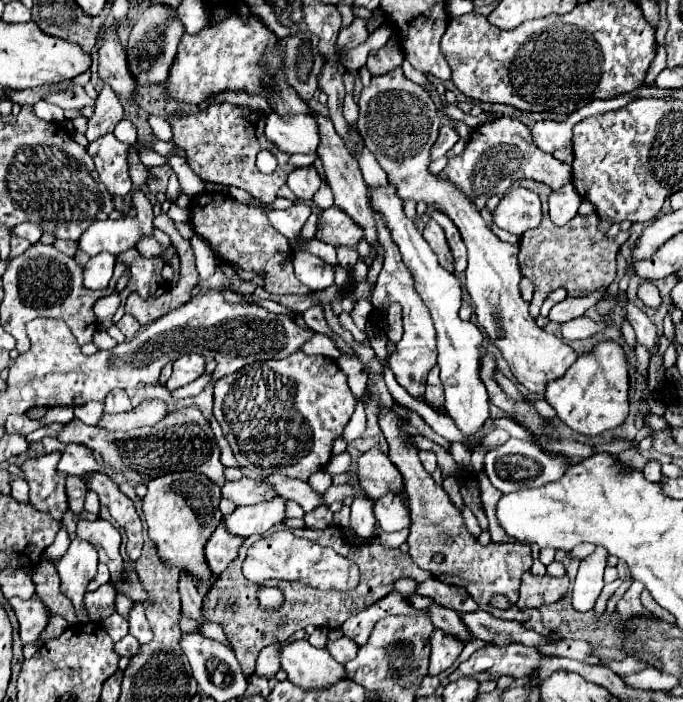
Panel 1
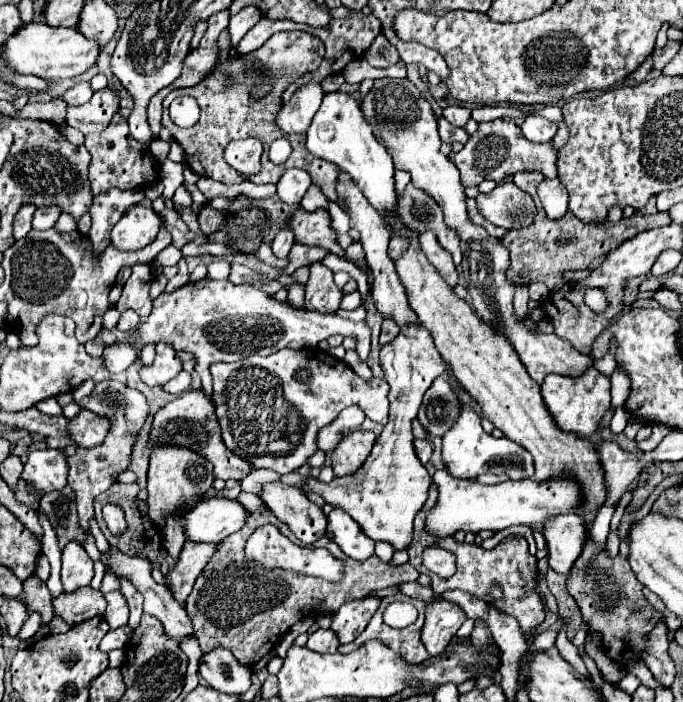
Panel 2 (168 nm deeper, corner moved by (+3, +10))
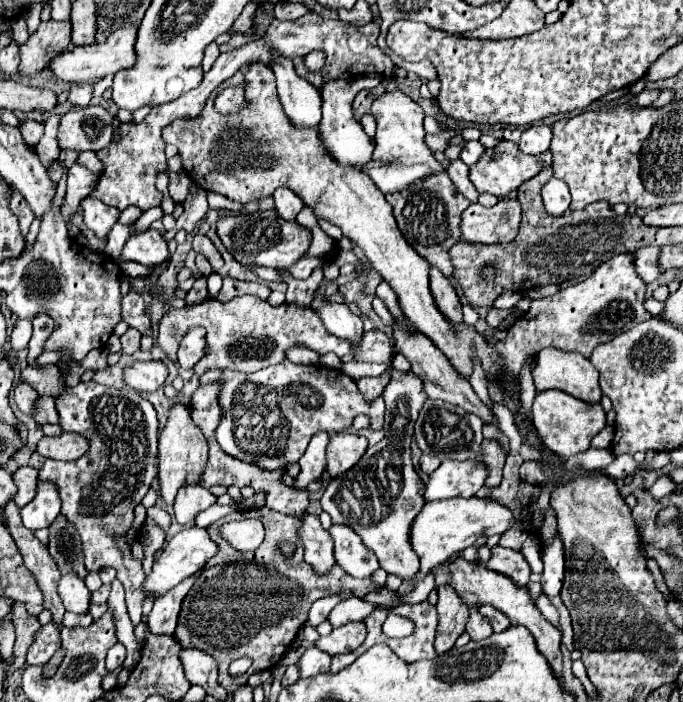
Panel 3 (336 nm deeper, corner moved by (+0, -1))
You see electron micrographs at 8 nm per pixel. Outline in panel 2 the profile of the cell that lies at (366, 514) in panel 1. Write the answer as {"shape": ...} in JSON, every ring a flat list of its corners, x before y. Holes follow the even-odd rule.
{"shape":[[333,509,329,515,329,525,327,525,327,535,333,539,347,557,355,561,365,561,375,553,375,543,361,531,361,527,343,511,343,509]]}

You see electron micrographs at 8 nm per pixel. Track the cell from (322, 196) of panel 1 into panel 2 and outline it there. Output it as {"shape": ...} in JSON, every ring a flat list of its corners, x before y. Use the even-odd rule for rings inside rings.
{"shape":[[311,185,301,201,301,207,305,211,317,211,317,209,325,209,329,211,329,201,325,199,325,195,321,193,321,189,317,189,317,185]]}

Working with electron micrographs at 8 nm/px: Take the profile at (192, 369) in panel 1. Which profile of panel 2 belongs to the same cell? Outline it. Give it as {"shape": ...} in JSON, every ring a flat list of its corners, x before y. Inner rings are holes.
{"shape":[[157,343,155,347,155,361,151,365,143,365,139,369,141,381,149,387,165,385,169,379,173,379,181,371,181,361,173,349,165,343]]}

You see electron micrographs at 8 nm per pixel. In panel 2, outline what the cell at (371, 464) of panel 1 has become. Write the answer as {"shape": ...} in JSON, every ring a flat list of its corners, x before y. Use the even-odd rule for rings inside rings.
{"shape":[[357,429,343,435,331,453,333,473,341,477,341,475,351,475,353,471,357,471,367,459,373,443,375,443,375,435,371,431]]}

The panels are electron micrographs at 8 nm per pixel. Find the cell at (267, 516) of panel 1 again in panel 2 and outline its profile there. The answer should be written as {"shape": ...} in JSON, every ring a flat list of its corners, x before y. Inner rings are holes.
{"shape":[[211,497,199,501,187,513,183,529,185,539,193,543,221,543,225,537,245,525,247,511,235,499]]}

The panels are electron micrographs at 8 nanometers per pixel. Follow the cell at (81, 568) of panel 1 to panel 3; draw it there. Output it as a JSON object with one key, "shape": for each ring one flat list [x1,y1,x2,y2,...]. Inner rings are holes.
{"shape":[[68,572,60,578,58,592,60,592,60,598,62,598,66,610,70,610,74,614,84,614,88,610,92,594,86,588,84,580,80,576,76,576,76,572]]}

